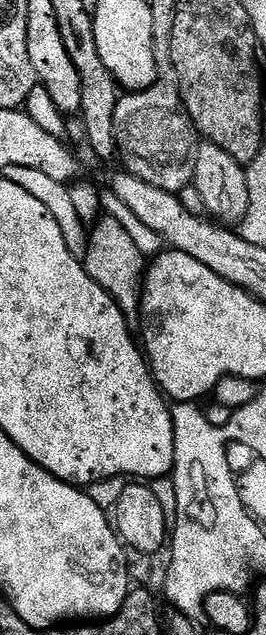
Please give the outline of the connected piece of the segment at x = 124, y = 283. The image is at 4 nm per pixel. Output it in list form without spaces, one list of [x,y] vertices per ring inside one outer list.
[[[101,216],[89,230],[86,255],[82,259],[84,270],[103,290],[111,295],[124,317],[132,323],[139,318],[140,291],[146,271],[146,257],[141,253],[118,219]]]

